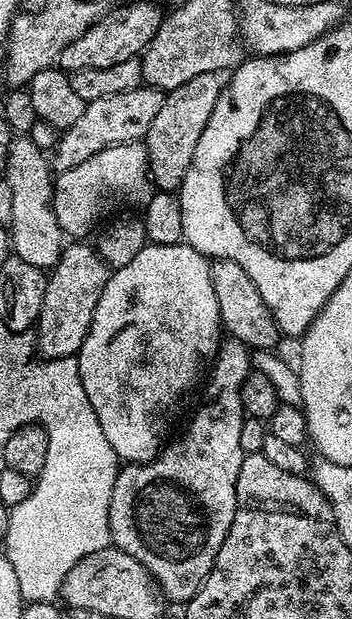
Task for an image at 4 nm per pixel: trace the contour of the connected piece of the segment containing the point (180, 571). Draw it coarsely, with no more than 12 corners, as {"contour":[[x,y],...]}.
{"contour":[[223,340],[186,430],[123,464],[110,540],[191,601],[236,515],[240,387]]}

